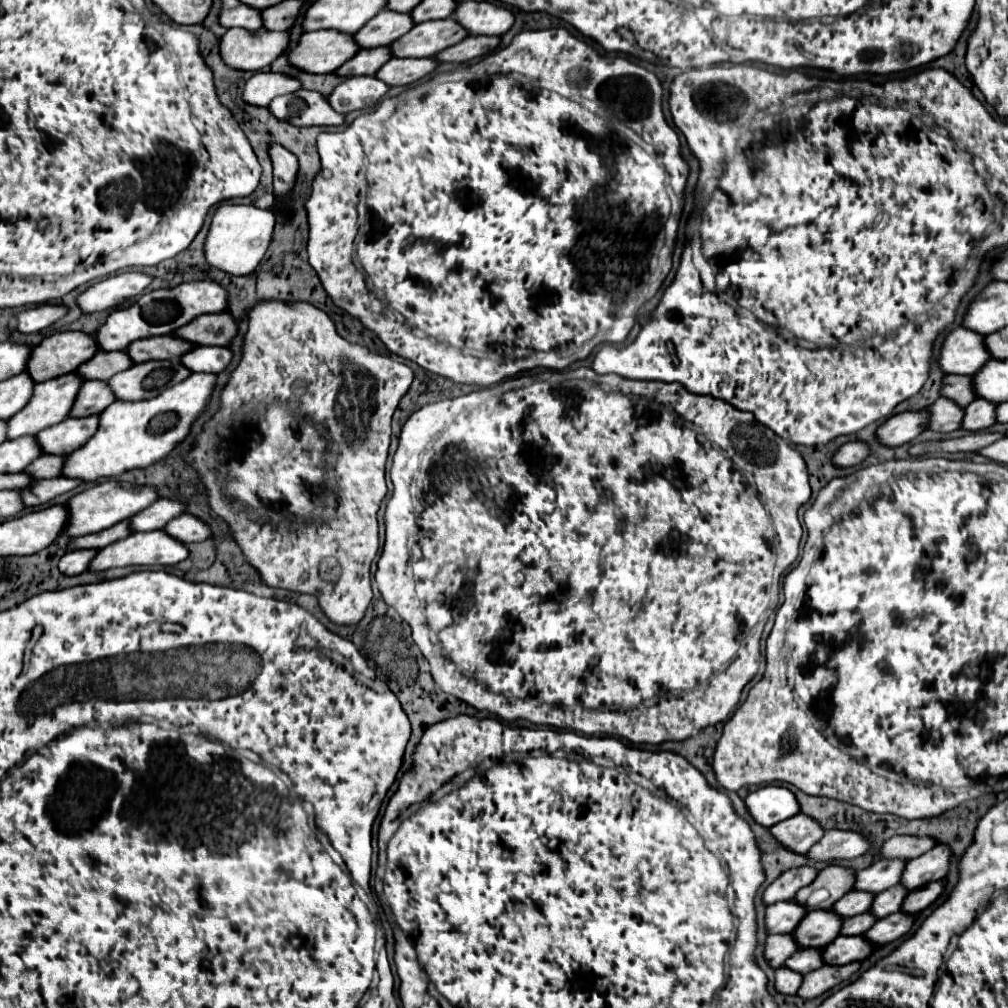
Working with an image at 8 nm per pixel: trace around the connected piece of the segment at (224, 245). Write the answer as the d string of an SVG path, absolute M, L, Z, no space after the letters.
M220 205L212 217L206 237L206 259L212 267L218 267L230 275L250 275L266 257L276 225L276 213L272 209L260 209L254 205Z

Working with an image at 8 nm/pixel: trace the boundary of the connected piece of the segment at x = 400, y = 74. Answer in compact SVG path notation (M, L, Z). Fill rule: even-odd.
M392 57L382 69L378 69L378 77L382 81L388 81L388 85L410 85L426 75L430 75L438 67L438 61L434 57L422 59L422 57L408 57L408 59L398 59Z

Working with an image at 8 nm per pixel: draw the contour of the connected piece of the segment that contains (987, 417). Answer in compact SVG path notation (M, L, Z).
M978 399L978 401L972 401L964 413L964 423L962 427L968 429L968 431L982 431L982 429L988 429L996 423L996 403L990 403L986 399Z

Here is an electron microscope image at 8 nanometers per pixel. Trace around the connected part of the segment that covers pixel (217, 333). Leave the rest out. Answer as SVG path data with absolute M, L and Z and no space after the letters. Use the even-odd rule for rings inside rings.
M222 311L194 319L190 325L184 325L184 329L178 329L176 335L198 345L228 345L236 333L236 319L230 311Z

